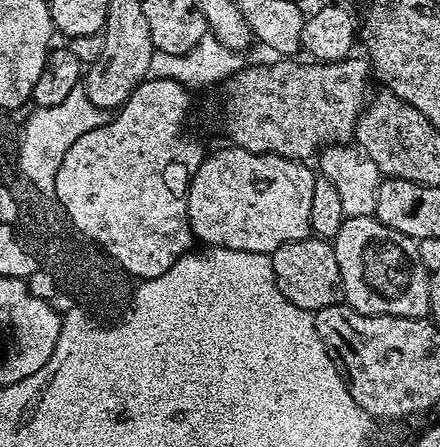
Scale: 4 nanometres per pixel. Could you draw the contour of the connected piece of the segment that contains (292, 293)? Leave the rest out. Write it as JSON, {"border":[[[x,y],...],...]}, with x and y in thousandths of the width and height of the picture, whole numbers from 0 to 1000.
{"border":[[[705,526],[666,544],[643,544],[643,553],[627,557],[616,573],[634,651],[643,651],[643,660],[652,660],[652,669],[670,678],[670,687],[718,696],[777,680],[770,588],[745,537]]]}

